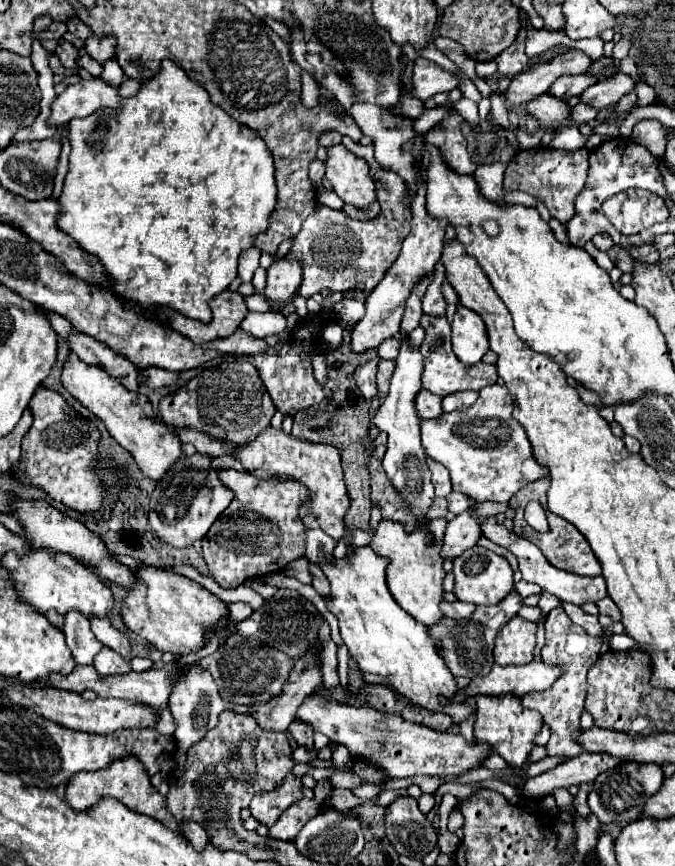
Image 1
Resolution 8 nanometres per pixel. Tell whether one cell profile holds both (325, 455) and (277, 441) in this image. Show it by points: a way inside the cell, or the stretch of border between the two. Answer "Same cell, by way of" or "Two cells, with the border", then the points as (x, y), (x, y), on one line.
Same cell, by way of (301, 445)

